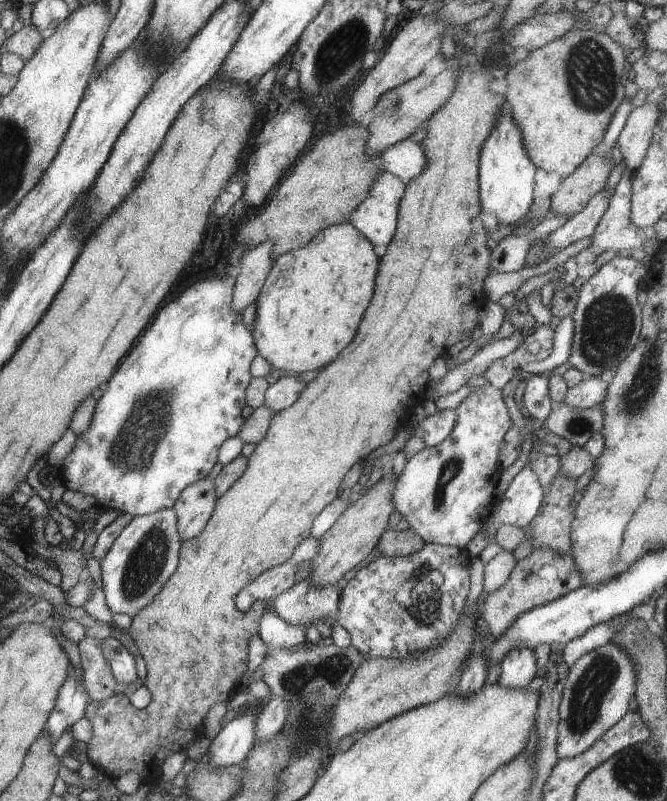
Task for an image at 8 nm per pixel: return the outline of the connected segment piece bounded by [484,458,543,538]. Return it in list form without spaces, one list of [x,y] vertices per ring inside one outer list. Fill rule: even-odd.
[[[529,458],[526,465],[516,475],[510,486],[507,488],[502,498],[493,509],[493,513],[486,520],[485,524],[489,528],[489,535],[495,538],[495,534],[500,526],[514,525],[523,527],[532,522],[532,519],[538,514],[543,501],[543,490],[538,477],[529,465]]]

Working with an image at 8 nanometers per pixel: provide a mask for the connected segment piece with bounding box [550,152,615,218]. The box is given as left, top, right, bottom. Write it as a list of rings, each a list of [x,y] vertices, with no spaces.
[[[590,153],[584,162],[562,182],[551,196],[554,215],[578,214],[588,204],[591,196],[604,189],[610,171],[615,166],[604,153]]]

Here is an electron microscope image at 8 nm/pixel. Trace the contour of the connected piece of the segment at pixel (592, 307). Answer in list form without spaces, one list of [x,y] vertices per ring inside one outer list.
[[[616,255],[581,286],[577,307],[571,315],[575,322],[575,337],[569,360],[585,374],[585,378],[601,376],[605,383],[610,383],[625,353],[632,352],[636,346],[643,325],[643,310],[636,301],[637,286],[648,271],[647,262]]]

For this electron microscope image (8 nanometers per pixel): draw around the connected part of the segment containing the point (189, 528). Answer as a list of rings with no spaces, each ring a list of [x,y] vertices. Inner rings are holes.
[[[206,476],[184,488],[173,506],[181,544],[204,530],[214,512],[216,501],[217,490],[213,478]]]

